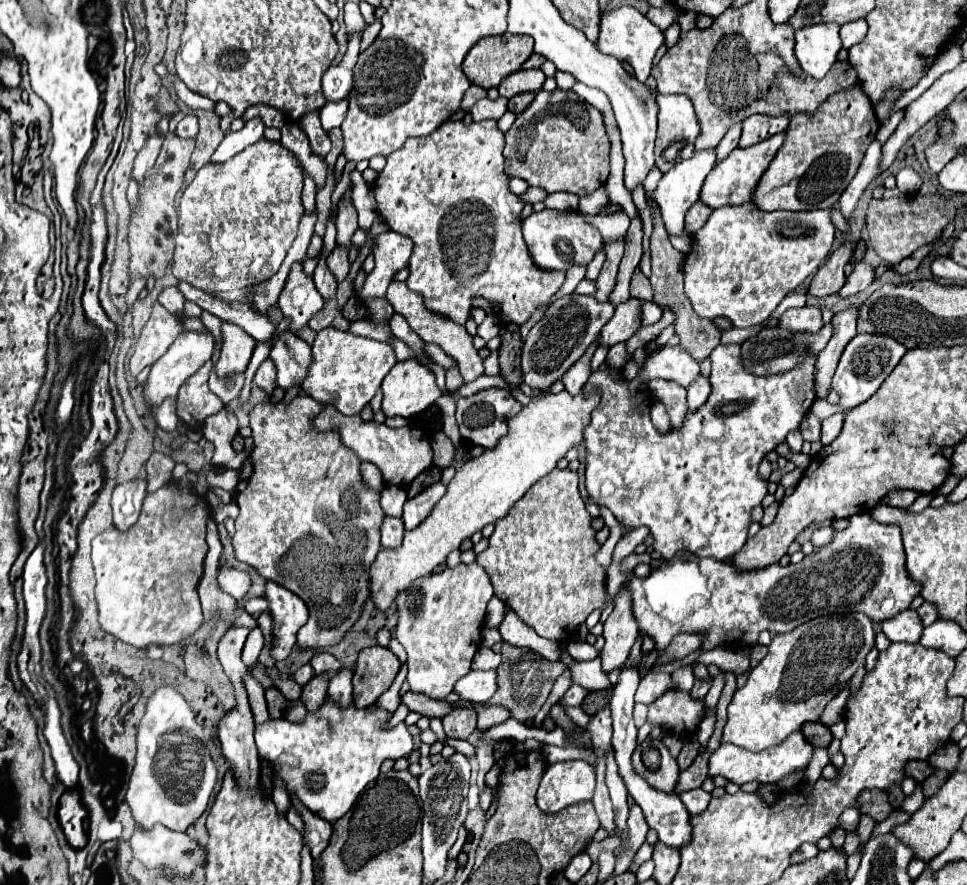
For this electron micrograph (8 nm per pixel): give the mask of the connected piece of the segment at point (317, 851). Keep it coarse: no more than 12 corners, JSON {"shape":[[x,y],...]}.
{"shape":[[296,795],[291,802],[306,824],[314,866],[330,842],[332,824],[312,814]]}

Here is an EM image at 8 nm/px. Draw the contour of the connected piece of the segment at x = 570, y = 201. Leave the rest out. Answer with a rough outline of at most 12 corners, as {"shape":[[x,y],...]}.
{"shape":[[567,192],[549,194],[546,208],[578,210],[579,197]]}

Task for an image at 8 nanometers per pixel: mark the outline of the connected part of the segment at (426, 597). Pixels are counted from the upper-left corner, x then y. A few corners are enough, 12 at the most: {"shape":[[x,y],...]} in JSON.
{"shape":[[458,564],[396,598],[412,692],[442,700],[482,644],[492,582]]}

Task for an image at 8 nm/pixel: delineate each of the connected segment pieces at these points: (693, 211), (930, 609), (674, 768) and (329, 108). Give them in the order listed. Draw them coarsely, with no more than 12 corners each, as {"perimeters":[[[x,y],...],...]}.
{"perimeters":[[[702,202],[686,212],[686,230],[694,234],[706,224],[712,208]],[[924,602],[916,612],[924,626],[938,620],[936,606]],[[662,740],[656,742],[660,768],[644,768],[642,776],[656,790],[672,794],[680,774]],[[346,100],[320,110],[324,132],[338,128],[346,116]]]}

